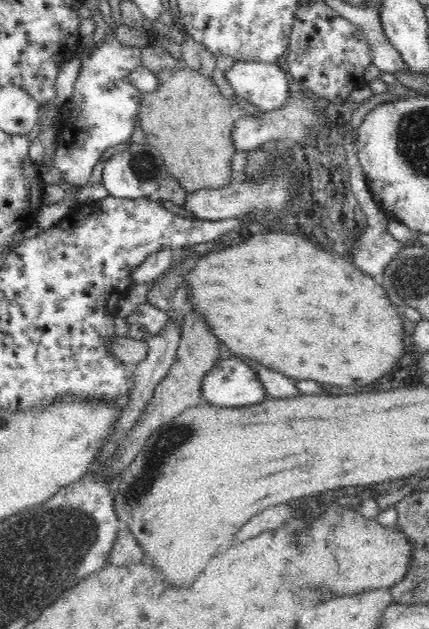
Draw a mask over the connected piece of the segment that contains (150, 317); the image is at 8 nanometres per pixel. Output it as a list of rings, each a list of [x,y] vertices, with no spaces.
[[[149,302],[140,305],[137,310],[126,317],[129,338],[138,341],[148,341],[162,331],[164,324],[168,324],[169,317],[162,310],[158,310]]]

